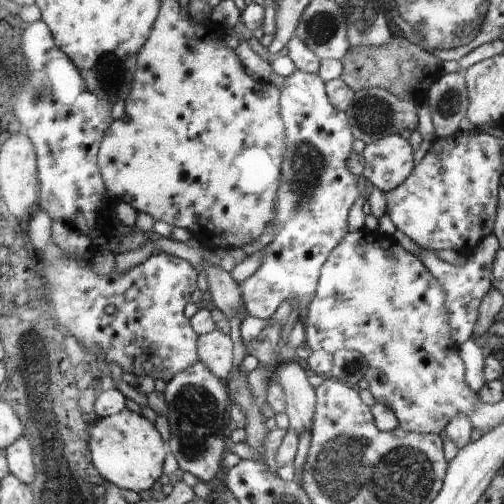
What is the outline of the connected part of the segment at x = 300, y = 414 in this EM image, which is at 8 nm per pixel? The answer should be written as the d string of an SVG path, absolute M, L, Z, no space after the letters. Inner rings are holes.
M298 359L283 362L275 368L273 381L282 386L286 395L286 416L289 430L302 436L312 428L316 404L315 387L308 381L309 371Z

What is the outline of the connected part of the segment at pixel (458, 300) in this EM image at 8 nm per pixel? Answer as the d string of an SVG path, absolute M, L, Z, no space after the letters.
M493 234L486 236L486 240L482 240L481 245L483 247L476 248L471 252L467 262L462 265L447 263L444 260L440 260L434 252L419 247L422 253L420 260L428 268L430 274L440 282L440 288L446 292L446 310L448 310L448 318L450 318L448 320L450 334L452 334L452 342L456 342L459 345L473 337L480 303L482 298L486 296L486 292L492 288L492 265L500 245Z

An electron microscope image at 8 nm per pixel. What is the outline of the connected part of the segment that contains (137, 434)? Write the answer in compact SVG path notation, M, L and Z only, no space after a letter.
M126 407L117 415L94 422L90 443L93 448L92 464L96 466L100 476L122 490L132 490L137 493L150 490L164 472L162 464L168 448L164 448L160 435L144 415Z

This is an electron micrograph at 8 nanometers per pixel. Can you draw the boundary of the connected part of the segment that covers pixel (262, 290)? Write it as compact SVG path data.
M295 70L286 77L280 90L280 116L286 130L286 144L280 169L280 188L276 192L275 224L276 234L272 242L265 246L266 254L262 265L252 276L239 284L242 302L249 316L270 319L282 302L296 304L302 315L316 298L318 278L322 264L340 241L348 234L348 214L352 204L360 198L358 178L348 170L348 158L352 156L352 133L348 114L336 110L328 100L325 81L319 74Z

